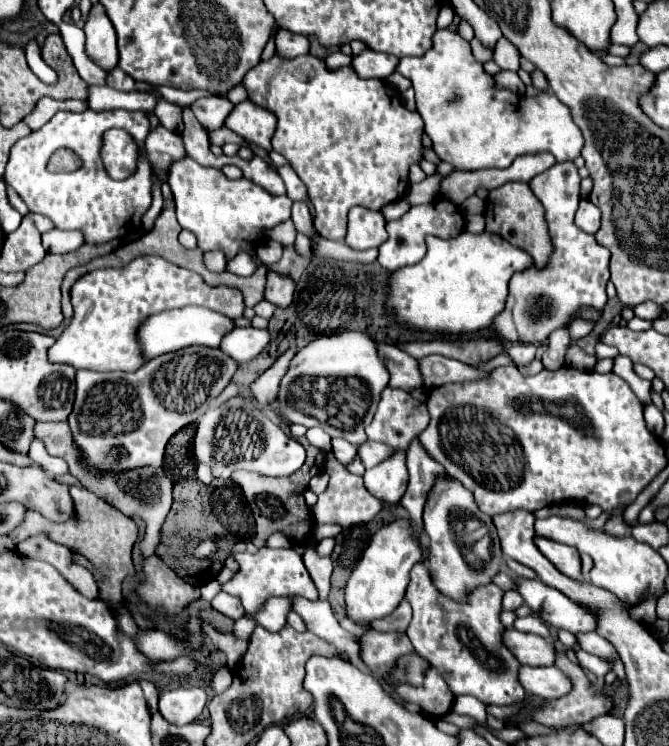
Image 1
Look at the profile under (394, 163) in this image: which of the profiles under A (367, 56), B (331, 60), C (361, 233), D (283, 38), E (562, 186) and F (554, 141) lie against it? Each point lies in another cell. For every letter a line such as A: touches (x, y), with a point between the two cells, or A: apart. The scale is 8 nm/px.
A: touches (363, 77)
B: touches (333, 69)
C: touches (348, 214)
D: touches (290, 58)
E: apart
F: touches (422, 119)

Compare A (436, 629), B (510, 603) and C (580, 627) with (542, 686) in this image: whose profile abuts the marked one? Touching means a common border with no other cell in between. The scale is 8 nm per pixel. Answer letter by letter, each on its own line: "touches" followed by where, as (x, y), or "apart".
A: touches (519, 681)
B: apart
C: apart

